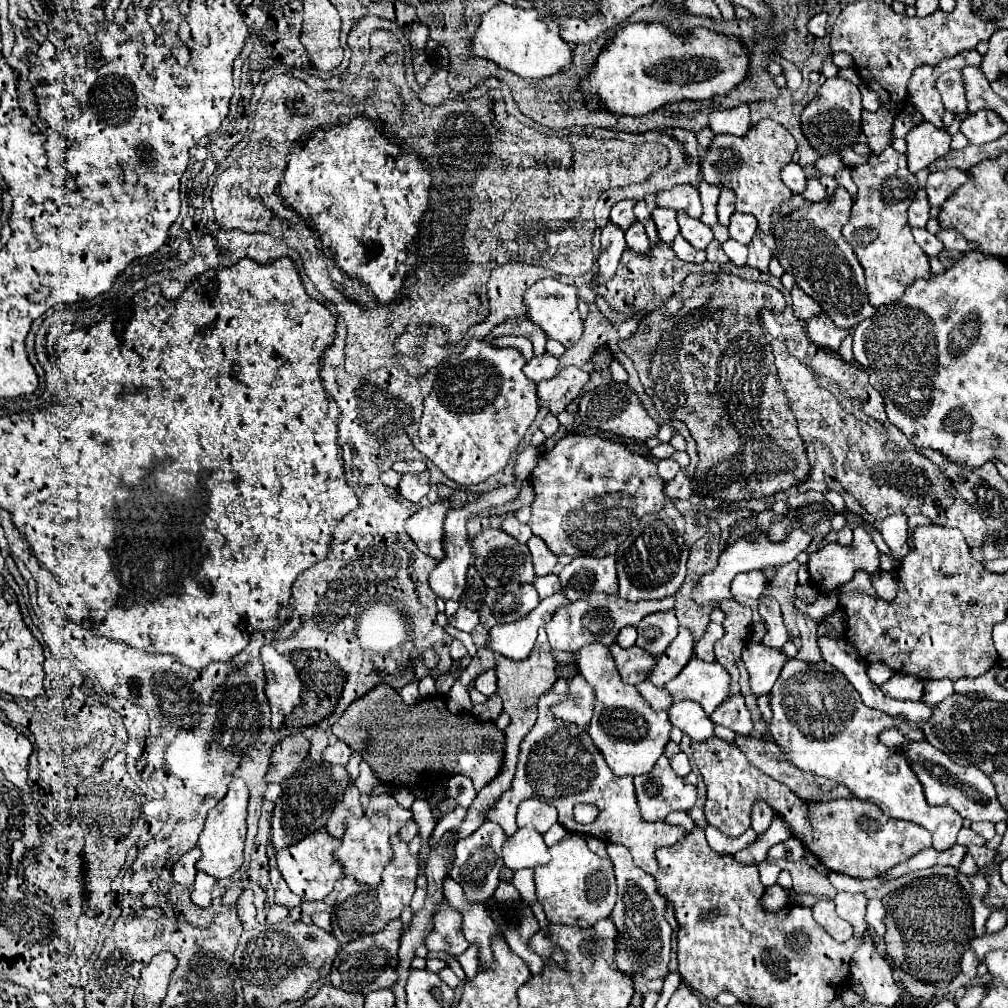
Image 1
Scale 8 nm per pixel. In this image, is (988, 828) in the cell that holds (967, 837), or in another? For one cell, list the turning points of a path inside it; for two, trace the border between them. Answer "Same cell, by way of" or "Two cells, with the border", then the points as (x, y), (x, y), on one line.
Two cells, with the border (971, 828), (977, 834), (980, 834), (981, 836), (983, 836), (985, 840), (988, 841)

